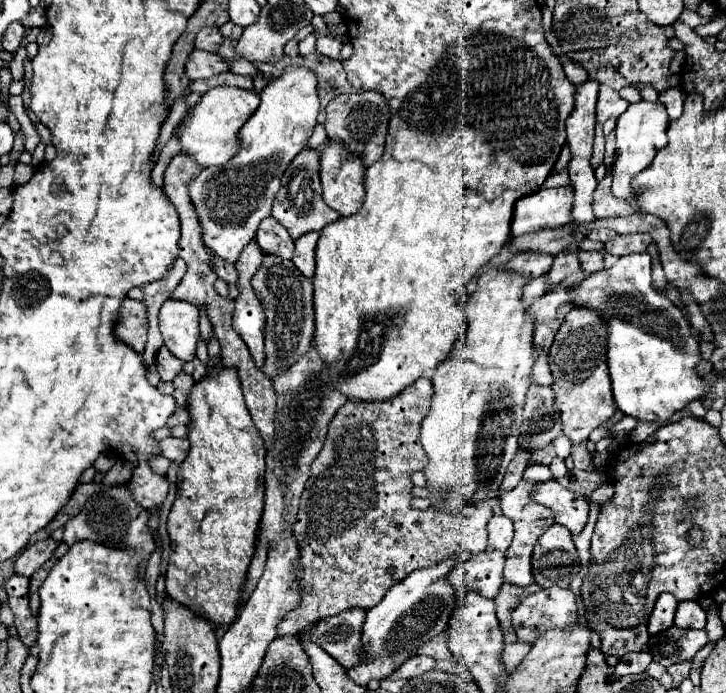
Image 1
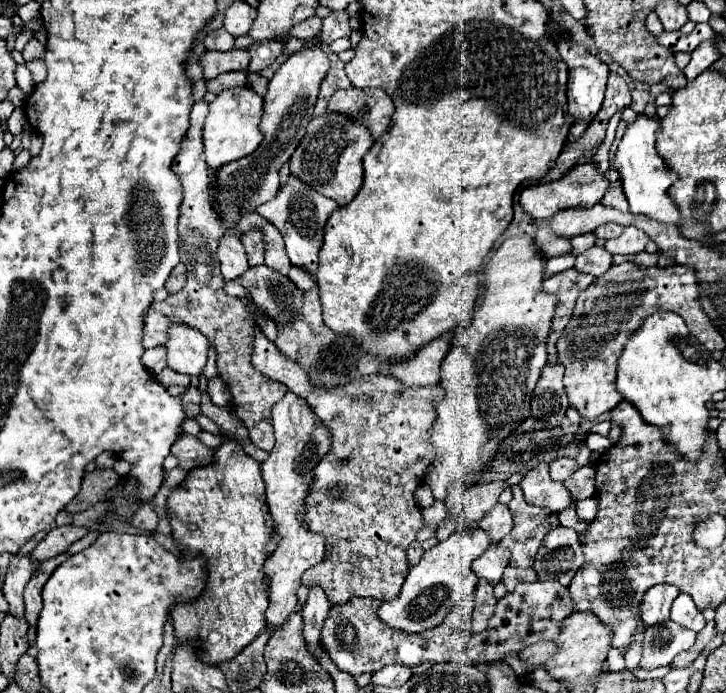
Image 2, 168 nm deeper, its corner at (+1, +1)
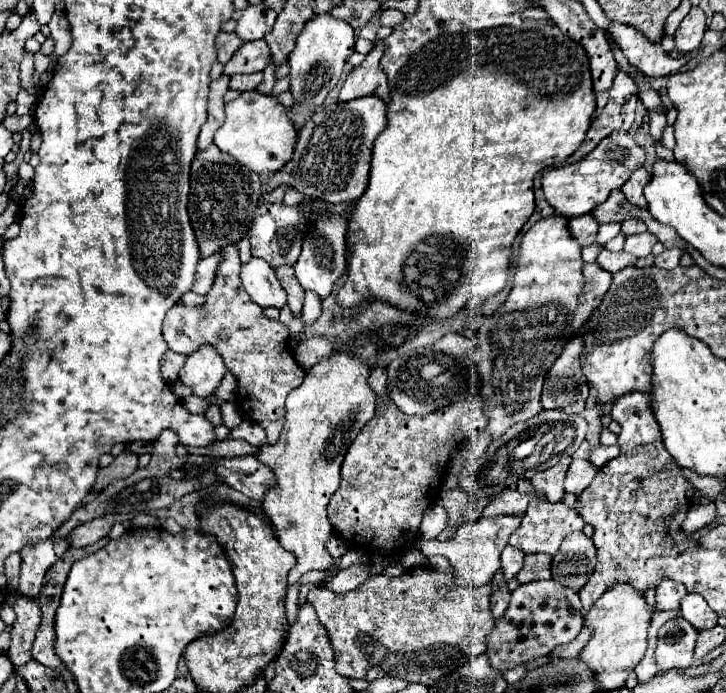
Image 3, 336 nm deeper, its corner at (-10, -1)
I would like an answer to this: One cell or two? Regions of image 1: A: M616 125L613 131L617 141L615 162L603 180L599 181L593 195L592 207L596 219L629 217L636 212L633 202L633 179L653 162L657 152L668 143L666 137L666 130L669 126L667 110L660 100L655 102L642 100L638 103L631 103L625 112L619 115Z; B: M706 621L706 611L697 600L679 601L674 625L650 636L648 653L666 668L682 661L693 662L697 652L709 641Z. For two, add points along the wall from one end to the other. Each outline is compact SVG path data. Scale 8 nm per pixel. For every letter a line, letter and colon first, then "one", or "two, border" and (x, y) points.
A: two, border (610, 168), (610, 190), (617, 196), (632, 201)
B: two, border (674, 625), (689, 627), (704, 628)

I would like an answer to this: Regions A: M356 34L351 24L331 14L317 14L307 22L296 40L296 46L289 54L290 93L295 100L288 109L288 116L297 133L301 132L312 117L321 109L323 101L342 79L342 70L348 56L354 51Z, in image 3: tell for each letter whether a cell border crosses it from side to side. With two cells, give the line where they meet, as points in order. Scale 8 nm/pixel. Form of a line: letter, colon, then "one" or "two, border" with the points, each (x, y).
A: one

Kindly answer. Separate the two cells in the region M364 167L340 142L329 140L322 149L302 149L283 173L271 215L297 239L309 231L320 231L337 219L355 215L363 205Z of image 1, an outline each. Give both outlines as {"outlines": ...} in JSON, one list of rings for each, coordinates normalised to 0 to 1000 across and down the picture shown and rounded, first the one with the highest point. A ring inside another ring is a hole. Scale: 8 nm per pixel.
{"outlines":[[[[453,202],[442,216],[439,251],[445,290],[464,304],[468,315],[489,310],[497,302],[504,278],[500,270],[503,247],[497,228],[485,224],[468,205],[460,202]]],[[[416,215],[390,250],[387,270],[376,290],[373,310],[387,326],[399,336],[401,343],[409,345],[426,333],[441,333],[468,316],[467,307],[449,296],[444,286],[441,260],[442,215]]]]}

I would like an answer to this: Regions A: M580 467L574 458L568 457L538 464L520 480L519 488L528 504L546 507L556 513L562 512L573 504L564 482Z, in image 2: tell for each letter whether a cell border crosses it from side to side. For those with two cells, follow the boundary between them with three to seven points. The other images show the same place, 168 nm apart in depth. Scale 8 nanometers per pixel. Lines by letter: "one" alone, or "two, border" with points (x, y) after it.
A: two, border (549, 463), (549, 476), (563, 483)

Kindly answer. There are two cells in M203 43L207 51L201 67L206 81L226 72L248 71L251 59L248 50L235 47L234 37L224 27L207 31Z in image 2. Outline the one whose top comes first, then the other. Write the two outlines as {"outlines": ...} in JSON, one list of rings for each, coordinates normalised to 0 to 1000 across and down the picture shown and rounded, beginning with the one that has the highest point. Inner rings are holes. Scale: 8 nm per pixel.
{"outlines":[[[[309,39],[285,45],[280,62],[285,74],[315,75],[324,68],[322,53]]],[[[328,68],[315,75],[284,74],[277,88],[280,111],[287,117],[311,104],[342,102],[344,85],[342,72]]]]}

